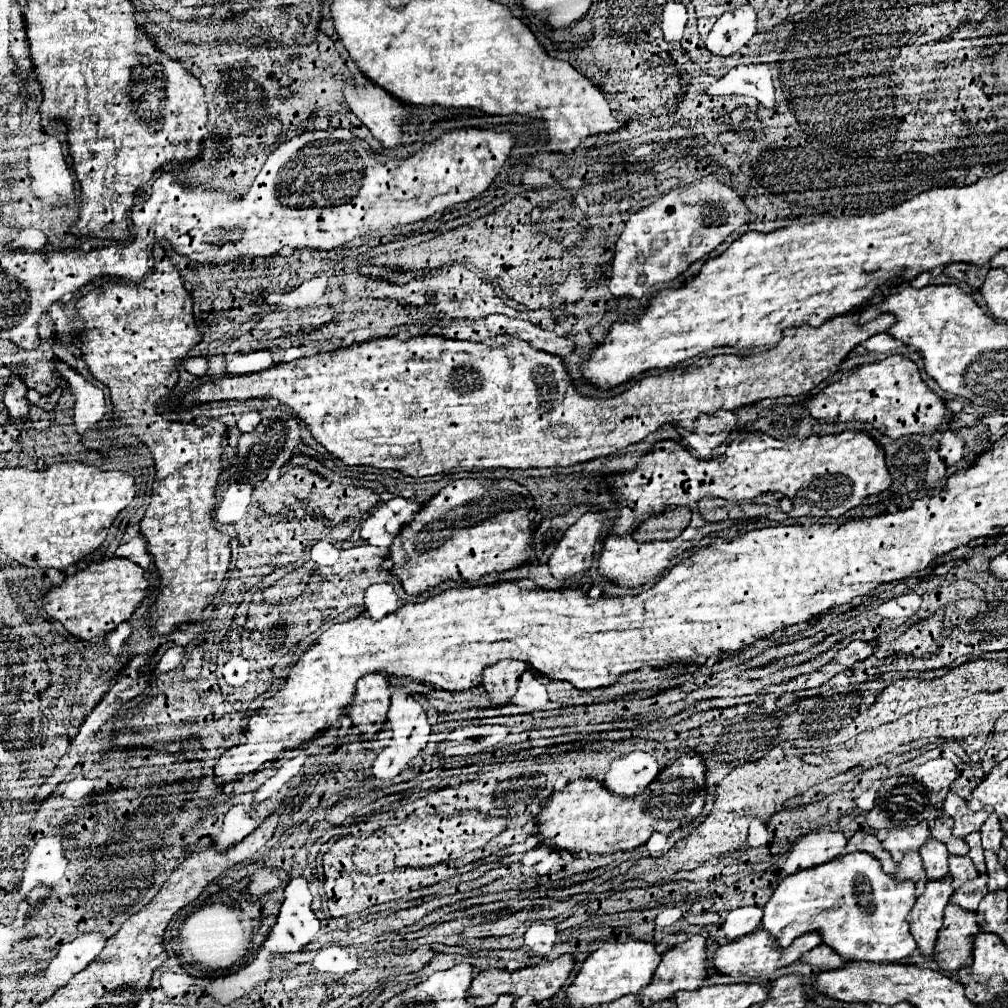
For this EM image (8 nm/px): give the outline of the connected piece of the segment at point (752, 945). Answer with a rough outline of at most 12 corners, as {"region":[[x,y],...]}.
{"region":[[757,930],[719,946],[713,968],[727,976],[769,976],[821,944],[809,932],[777,946]]}

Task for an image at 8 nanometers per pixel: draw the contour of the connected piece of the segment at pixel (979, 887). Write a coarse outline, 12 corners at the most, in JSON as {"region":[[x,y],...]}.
{"region":[[979,876],[953,892],[951,902],[975,912],[987,890]]}

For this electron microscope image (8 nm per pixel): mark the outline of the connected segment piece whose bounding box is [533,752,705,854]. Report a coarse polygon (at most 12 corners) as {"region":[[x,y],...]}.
{"region":[[689,752],[633,800],[573,780],[533,818],[541,846],[631,850],[689,826],[705,766]]}

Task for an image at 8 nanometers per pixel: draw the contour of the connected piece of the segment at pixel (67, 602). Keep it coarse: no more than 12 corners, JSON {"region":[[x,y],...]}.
{"region":[[127,558],[89,564],[43,598],[75,638],[103,644],[147,596]]}

